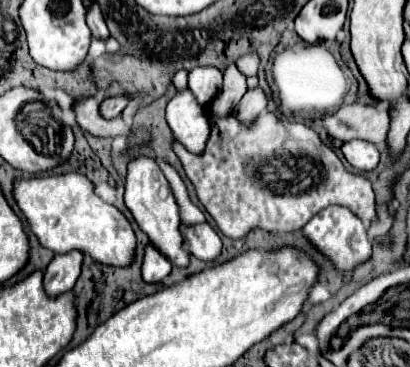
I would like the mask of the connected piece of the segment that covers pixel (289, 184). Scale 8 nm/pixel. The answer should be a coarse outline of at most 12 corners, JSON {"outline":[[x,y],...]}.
{"outline":[[205,110],[171,146],[227,238],[301,230],[331,204],[377,220],[371,182],[309,126]]}

